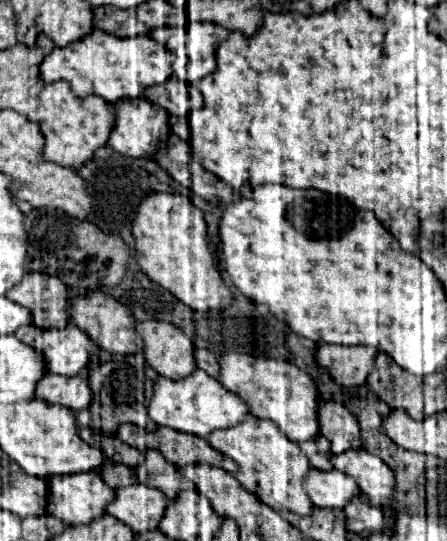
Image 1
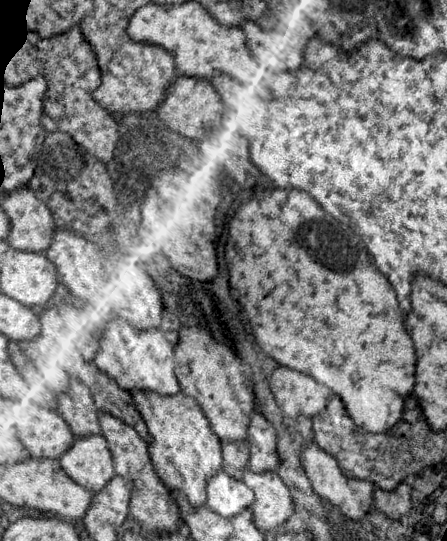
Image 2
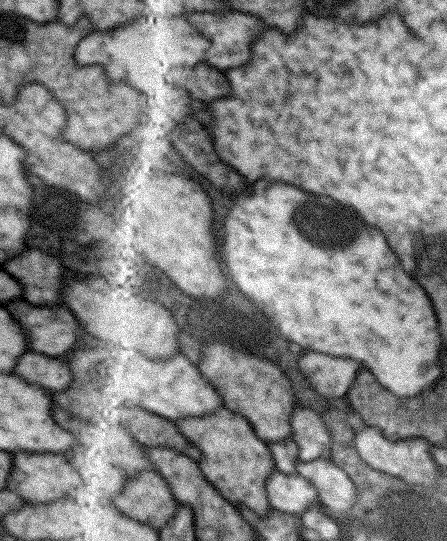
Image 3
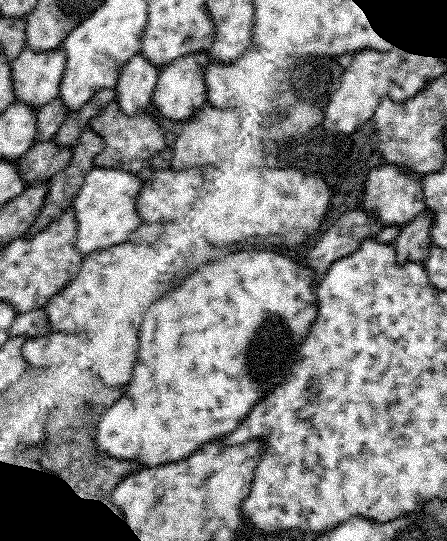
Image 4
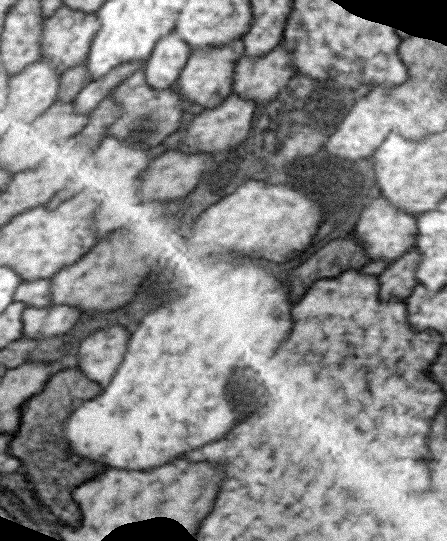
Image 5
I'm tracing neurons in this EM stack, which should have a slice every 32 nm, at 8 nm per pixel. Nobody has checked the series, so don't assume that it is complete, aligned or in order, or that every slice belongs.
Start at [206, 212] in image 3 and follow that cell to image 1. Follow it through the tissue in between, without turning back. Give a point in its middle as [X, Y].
[174, 248]

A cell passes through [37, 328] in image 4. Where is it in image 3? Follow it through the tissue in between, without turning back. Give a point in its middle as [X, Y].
[286, 454]

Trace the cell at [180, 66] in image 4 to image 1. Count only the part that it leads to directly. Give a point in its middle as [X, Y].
[69, 351]

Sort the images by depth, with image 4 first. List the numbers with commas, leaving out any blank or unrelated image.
4, 2, 5, 3, 1

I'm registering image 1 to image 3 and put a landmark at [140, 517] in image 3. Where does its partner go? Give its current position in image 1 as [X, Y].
[184, 536]

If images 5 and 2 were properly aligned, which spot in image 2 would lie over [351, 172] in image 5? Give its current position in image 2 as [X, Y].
[132, 140]

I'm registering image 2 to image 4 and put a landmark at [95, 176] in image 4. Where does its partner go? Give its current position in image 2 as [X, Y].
[101, 359]

